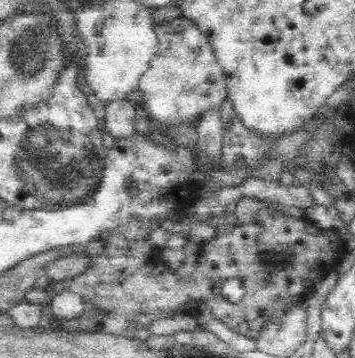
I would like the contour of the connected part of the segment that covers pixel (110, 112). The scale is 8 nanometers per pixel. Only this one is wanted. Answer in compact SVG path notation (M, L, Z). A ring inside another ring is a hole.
M124 97L107 101L105 105L105 128L114 136L128 136L134 130L136 102Z

